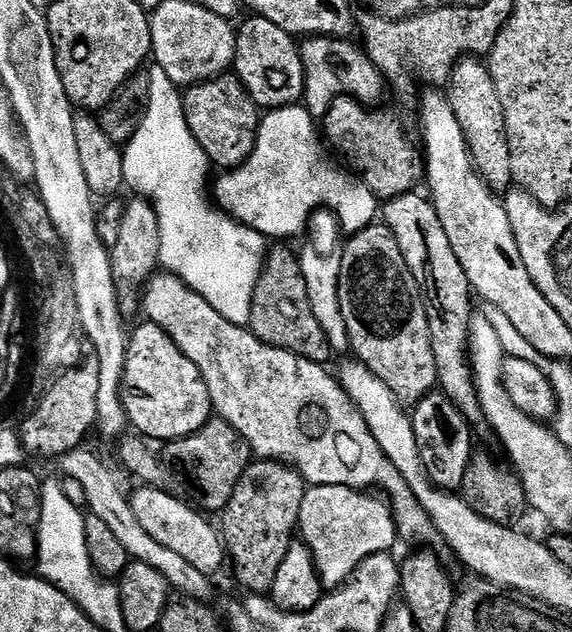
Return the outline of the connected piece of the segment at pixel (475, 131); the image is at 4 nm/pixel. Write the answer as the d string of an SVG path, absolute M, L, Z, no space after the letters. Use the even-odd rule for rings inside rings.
M464 64L458 65L451 78L453 92L452 103L456 116L462 124L462 130L469 144L469 150L487 184L494 191L512 186L515 180L513 151L507 130L506 111L503 110L498 88L486 67L477 66L473 74ZM473 76L473 80L471 80Z

